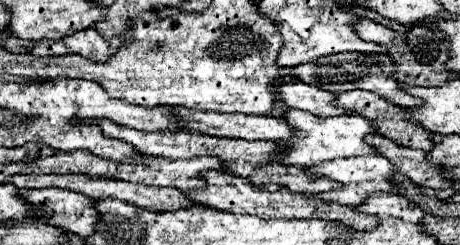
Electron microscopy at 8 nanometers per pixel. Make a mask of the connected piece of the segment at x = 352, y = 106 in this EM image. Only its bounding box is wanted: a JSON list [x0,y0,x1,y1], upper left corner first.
[335,90,433,152]

